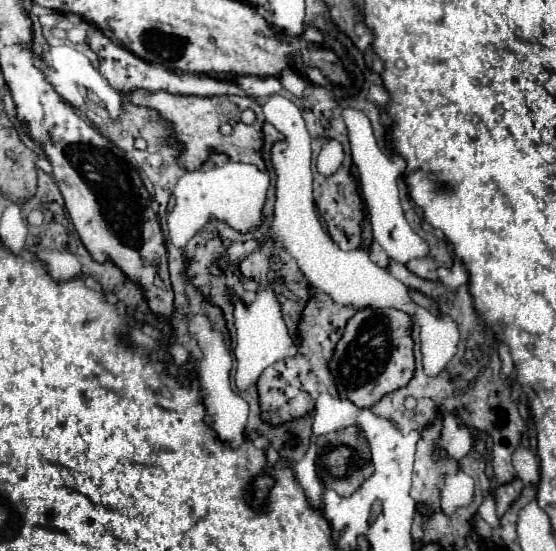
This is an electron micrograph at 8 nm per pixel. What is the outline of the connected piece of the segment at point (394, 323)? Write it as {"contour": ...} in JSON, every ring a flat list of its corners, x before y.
{"contour":[[361,308,349,318,341,340,335,346,329,370,339,394,365,410,377,404,385,394,409,384,415,372,413,356,413,318,397,308]]}

